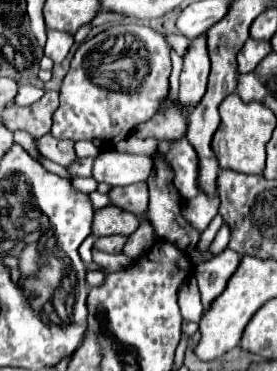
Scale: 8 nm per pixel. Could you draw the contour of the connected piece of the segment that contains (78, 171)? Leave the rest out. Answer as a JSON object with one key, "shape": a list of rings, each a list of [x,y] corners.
{"shape":[[[83,157],[83,159],[77,159],[75,163],[71,163],[71,167],[65,167],[65,169],[73,177],[91,177],[91,165],[93,165],[93,157]]]}

